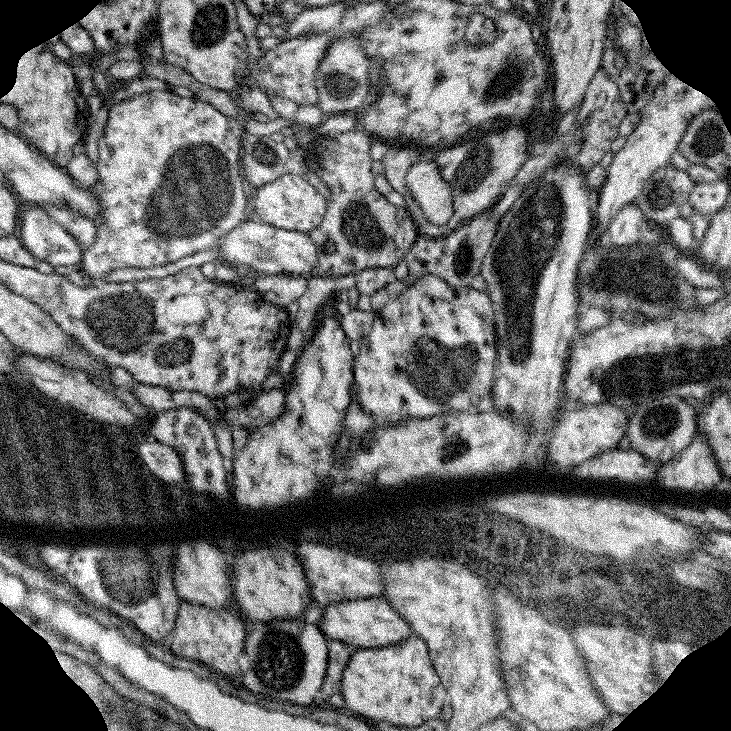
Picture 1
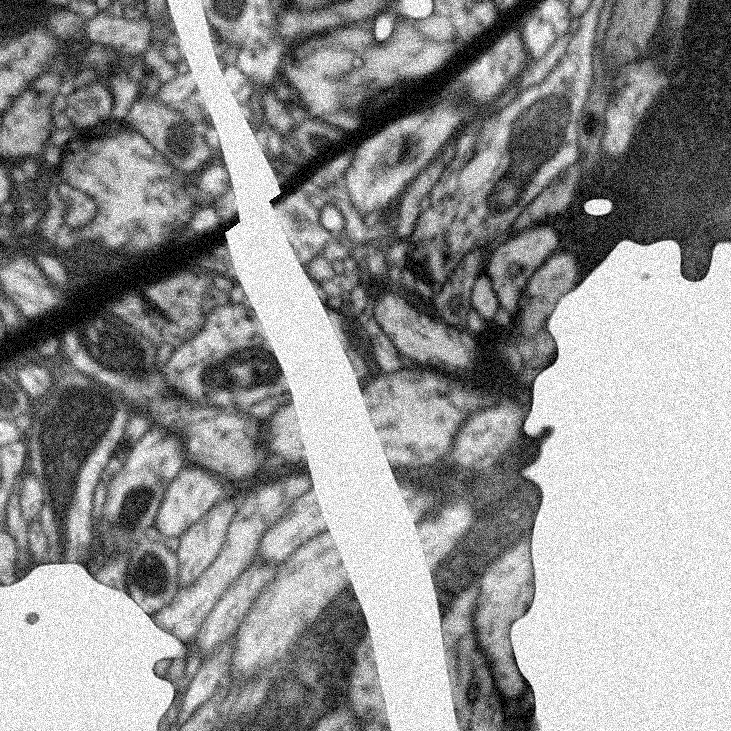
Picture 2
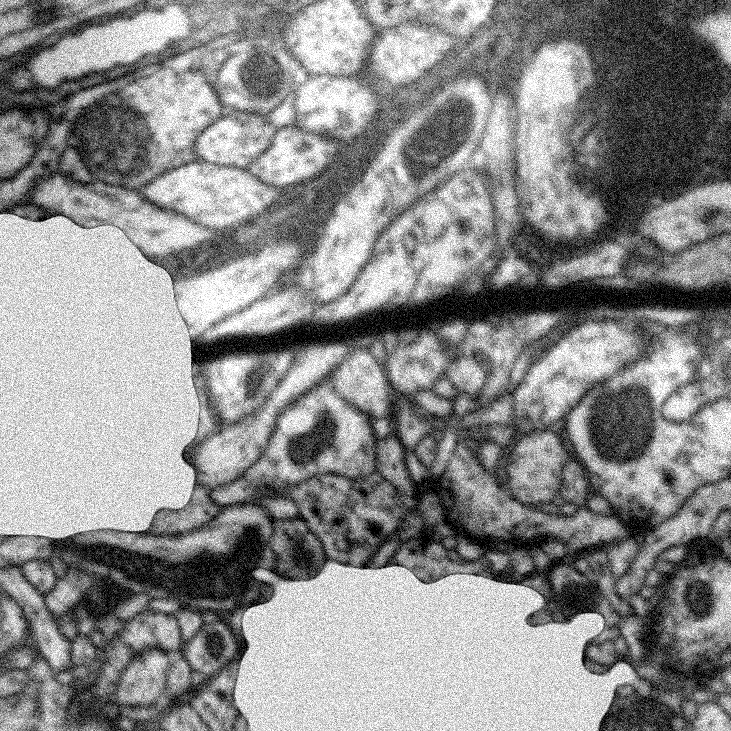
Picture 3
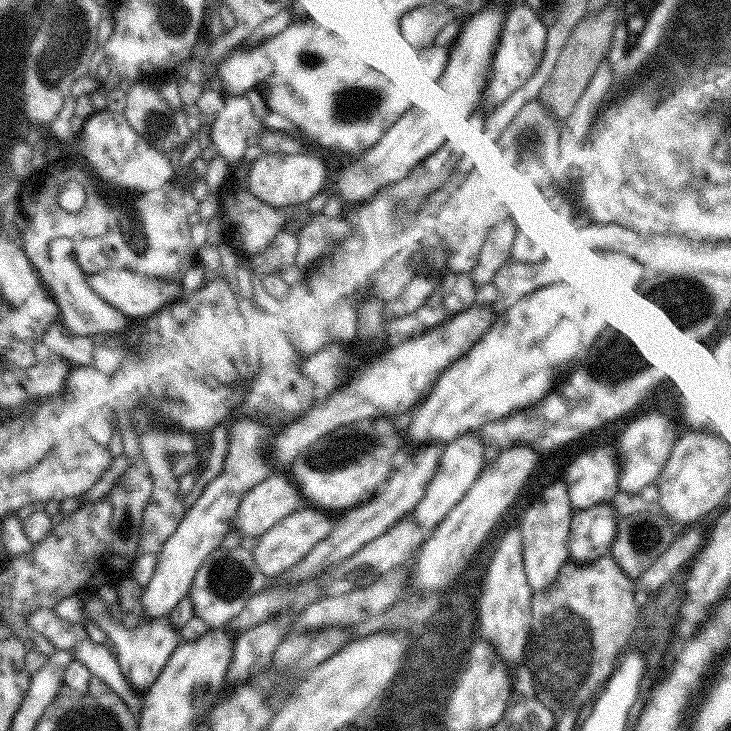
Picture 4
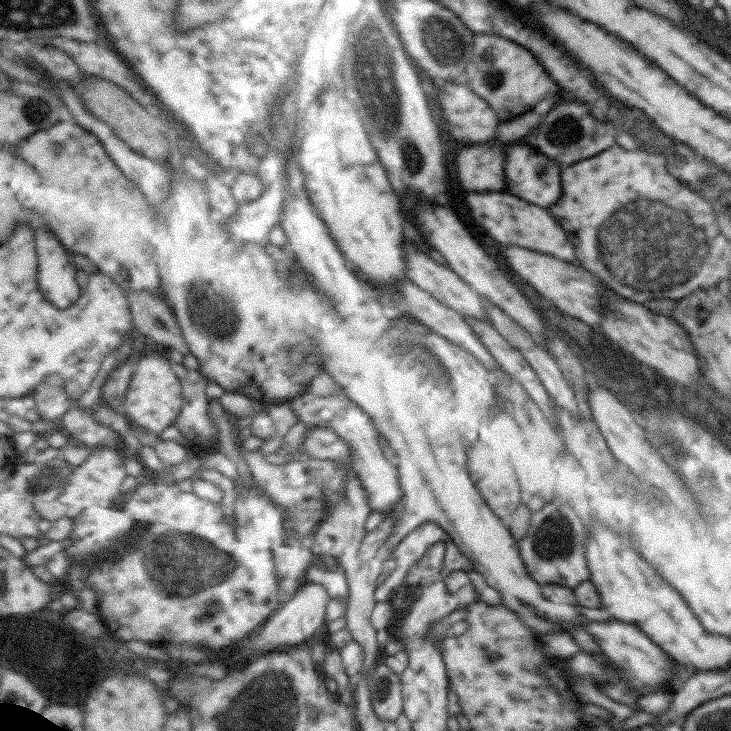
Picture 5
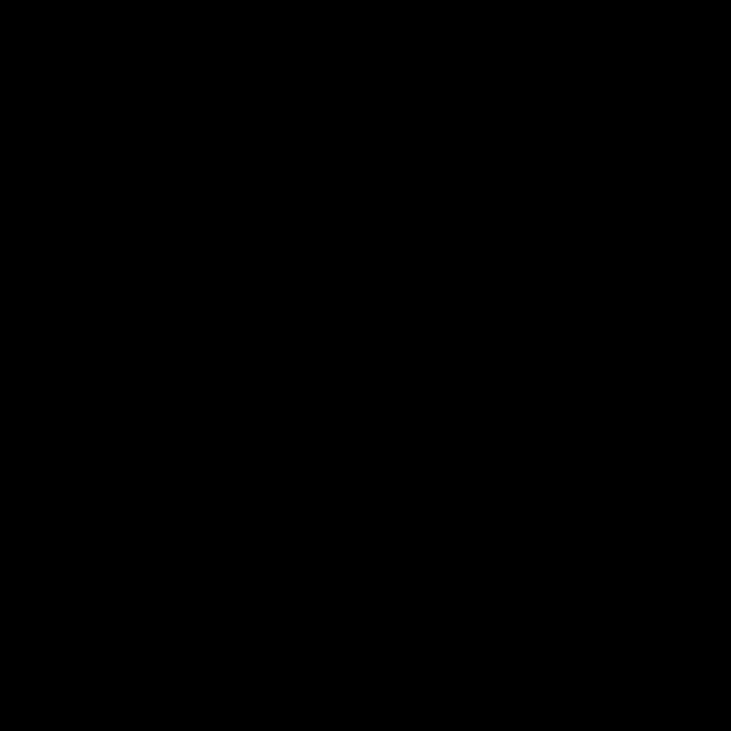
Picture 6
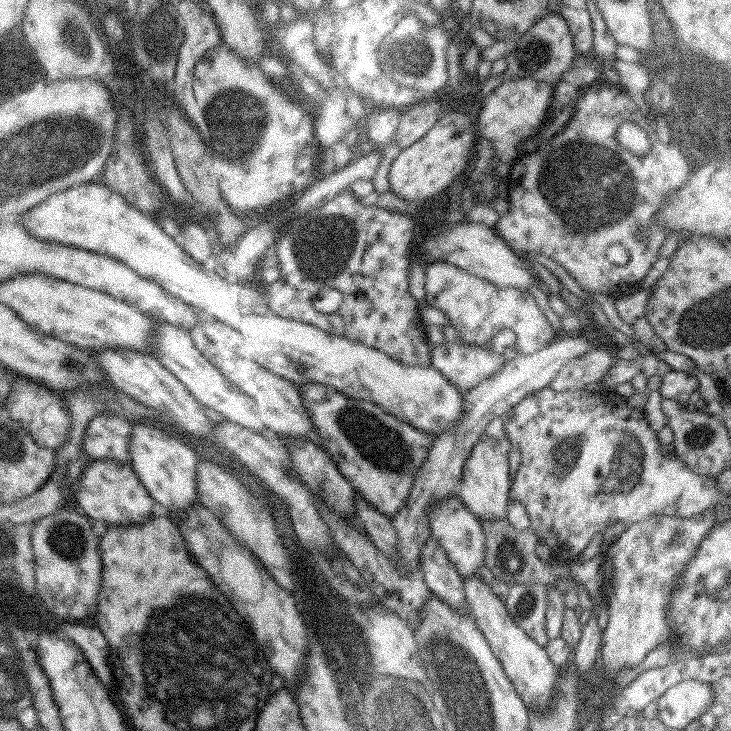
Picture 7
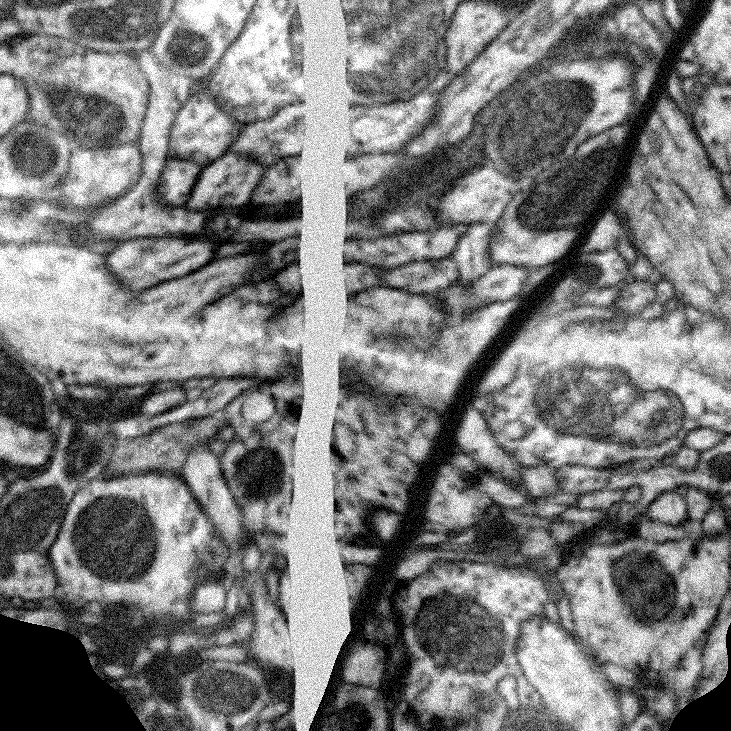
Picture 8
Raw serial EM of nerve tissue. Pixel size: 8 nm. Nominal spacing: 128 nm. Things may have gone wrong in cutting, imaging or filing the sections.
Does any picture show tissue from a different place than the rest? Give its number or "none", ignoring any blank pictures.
none

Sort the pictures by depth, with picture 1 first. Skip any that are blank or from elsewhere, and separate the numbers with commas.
1, 2, 3, 4, 5, 7, 8

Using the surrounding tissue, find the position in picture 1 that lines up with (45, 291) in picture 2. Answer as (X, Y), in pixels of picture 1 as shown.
(556, 72)

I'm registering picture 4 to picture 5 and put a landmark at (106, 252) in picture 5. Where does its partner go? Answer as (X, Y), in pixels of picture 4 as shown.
(457, 75)

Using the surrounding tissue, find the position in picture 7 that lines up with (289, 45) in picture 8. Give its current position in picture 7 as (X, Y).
(153, 604)

